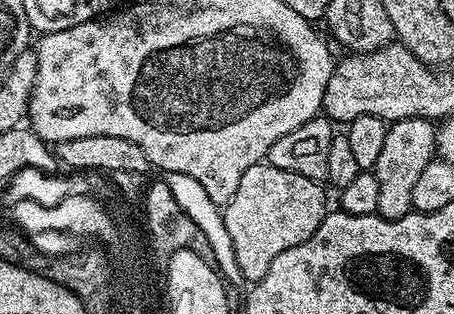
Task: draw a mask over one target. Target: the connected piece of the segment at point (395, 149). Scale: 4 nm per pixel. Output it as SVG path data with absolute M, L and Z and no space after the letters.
M395 119L387 126L384 146L377 159L373 173L380 184L380 203L377 214L386 219L399 219L412 210L412 185L420 173L435 158L438 146L438 132L428 119Z

